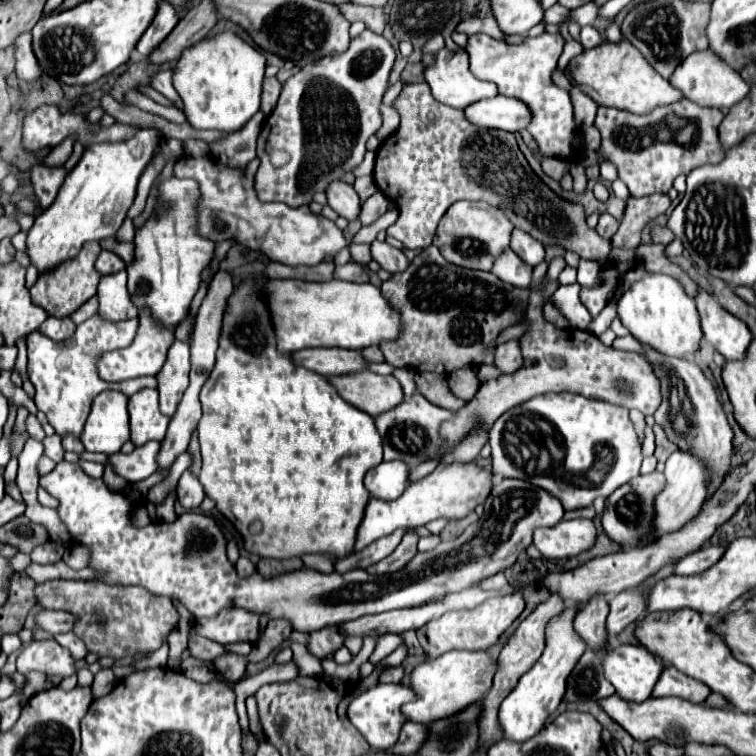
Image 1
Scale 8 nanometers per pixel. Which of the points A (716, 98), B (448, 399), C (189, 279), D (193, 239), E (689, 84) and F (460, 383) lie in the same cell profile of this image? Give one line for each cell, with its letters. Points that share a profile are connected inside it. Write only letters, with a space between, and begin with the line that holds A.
A E
B
C D
F

